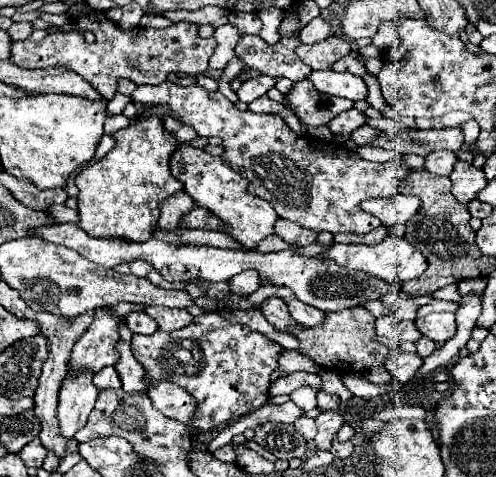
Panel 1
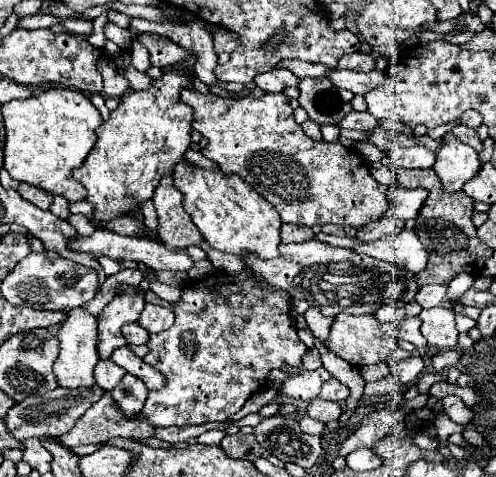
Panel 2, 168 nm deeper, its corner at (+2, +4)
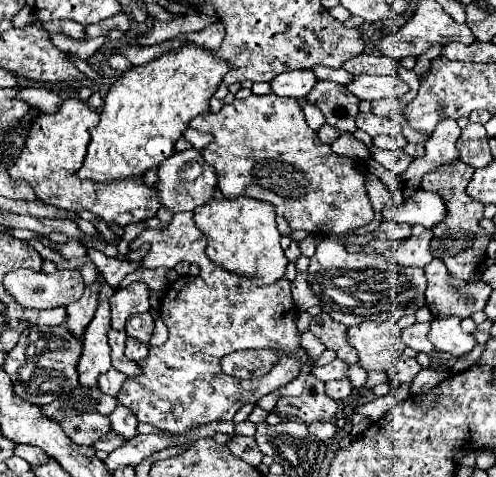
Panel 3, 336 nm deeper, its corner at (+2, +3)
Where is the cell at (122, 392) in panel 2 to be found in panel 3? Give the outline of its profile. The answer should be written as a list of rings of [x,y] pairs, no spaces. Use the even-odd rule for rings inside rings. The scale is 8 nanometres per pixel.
[[[117,405],[117,409],[113,411],[113,415],[109,419],[111,419],[111,429],[117,435],[121,435],[123,439],[133,439],[137,435],[137,419],[123,405]]]

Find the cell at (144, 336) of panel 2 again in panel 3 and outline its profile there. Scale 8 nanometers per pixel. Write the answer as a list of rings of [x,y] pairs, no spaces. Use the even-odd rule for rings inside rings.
[[[127,339],[127,343],[125,343],[125,357],[127,359],[131,359],[131,361],[135,361],[135,363],[139,363],[141,359],[145,359],[147,357],[147,351],[149,351],[149,347],[145,345],[145,343],[141,343],[141,341],[135,341],[135,339]]]

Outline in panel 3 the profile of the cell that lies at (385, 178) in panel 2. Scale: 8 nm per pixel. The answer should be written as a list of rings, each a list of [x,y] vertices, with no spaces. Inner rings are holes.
[[[443,119],[439,125],[433,129],[429,139],[425,141],[425,155],[421,159],[415,159],[407,173],[401,177],[403,185],[413,185],[419,187],[419,181],[425,173],[439,169],[445,163],[451,163],[459,159],[457,153],[457,139],[459,139],[459,125],[453,119]]]

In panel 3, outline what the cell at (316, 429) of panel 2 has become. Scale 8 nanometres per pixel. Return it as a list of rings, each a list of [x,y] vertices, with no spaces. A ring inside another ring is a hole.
[[[317,421],[317,423],[311,423],[311,425],[307,425],[309,427],[309,433],[311,435],[315,435],[315,437],[319,437],[319,439],[331,439],[333,435],[335,435],[335,425],[333,423],[321,423],[321,421]]]

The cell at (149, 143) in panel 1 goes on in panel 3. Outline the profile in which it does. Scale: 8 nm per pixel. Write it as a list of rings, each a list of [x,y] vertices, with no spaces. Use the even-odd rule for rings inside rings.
[[[185,43],[177,49],[171,49],[151,59],[145,65],[137,65],[125,71],[111,85],[109,93],[103,99],[103,107],[99,111],[101,121],[95,129],[91,129],[91,143],[87,149],[87,157],[77,175],[97,183],[109,183],[125,177],[141,177],[151,167],[159,167],[167,157],[175,153],[173,143],[189,127],[189,121],[199,113],[209,111],[209,99],[215,95],[227,71],[229,71],[229,63],[225,59],[217,59],[209,49],[199,47],[195,43]]]

